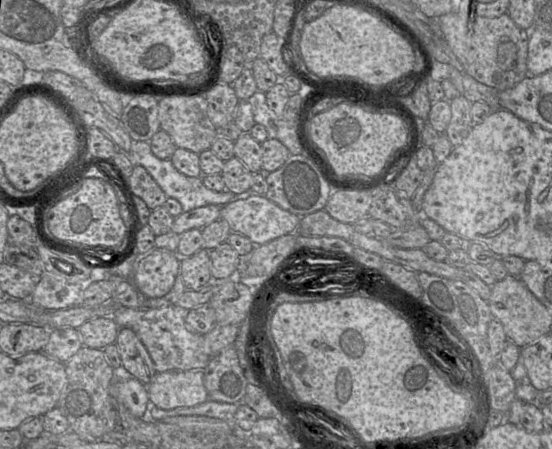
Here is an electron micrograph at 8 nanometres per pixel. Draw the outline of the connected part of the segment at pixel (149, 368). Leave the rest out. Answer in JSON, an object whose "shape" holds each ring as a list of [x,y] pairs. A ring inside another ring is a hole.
{"shape":[[[120,327],[115,344],[126,372],[147,385],[157,370],[137,334],[130,328]]]}

